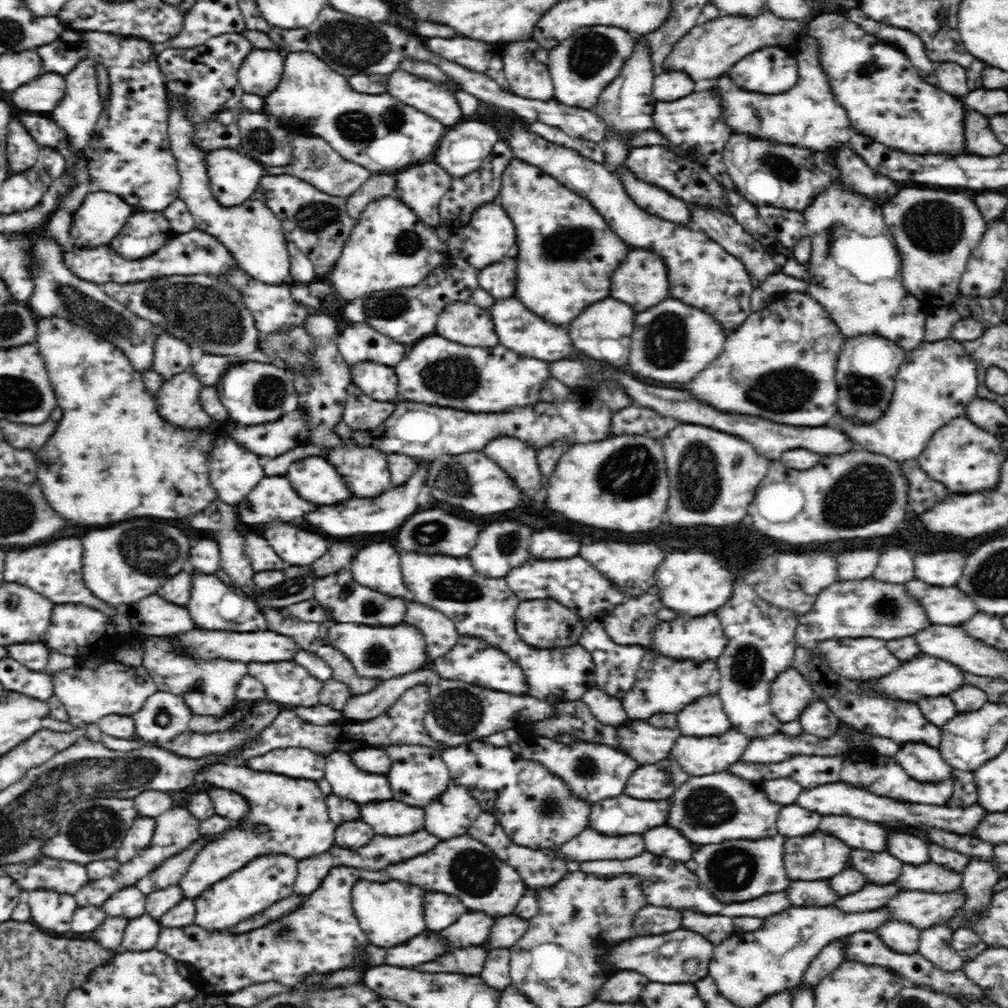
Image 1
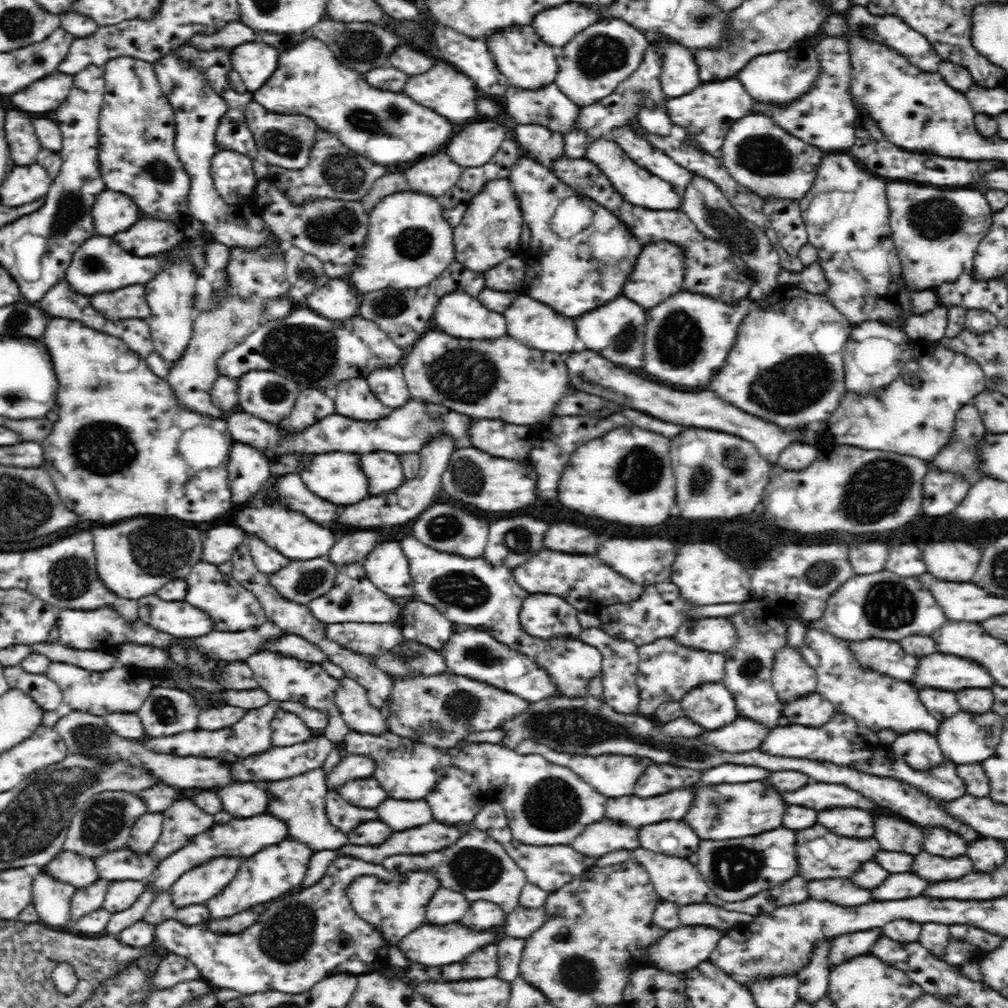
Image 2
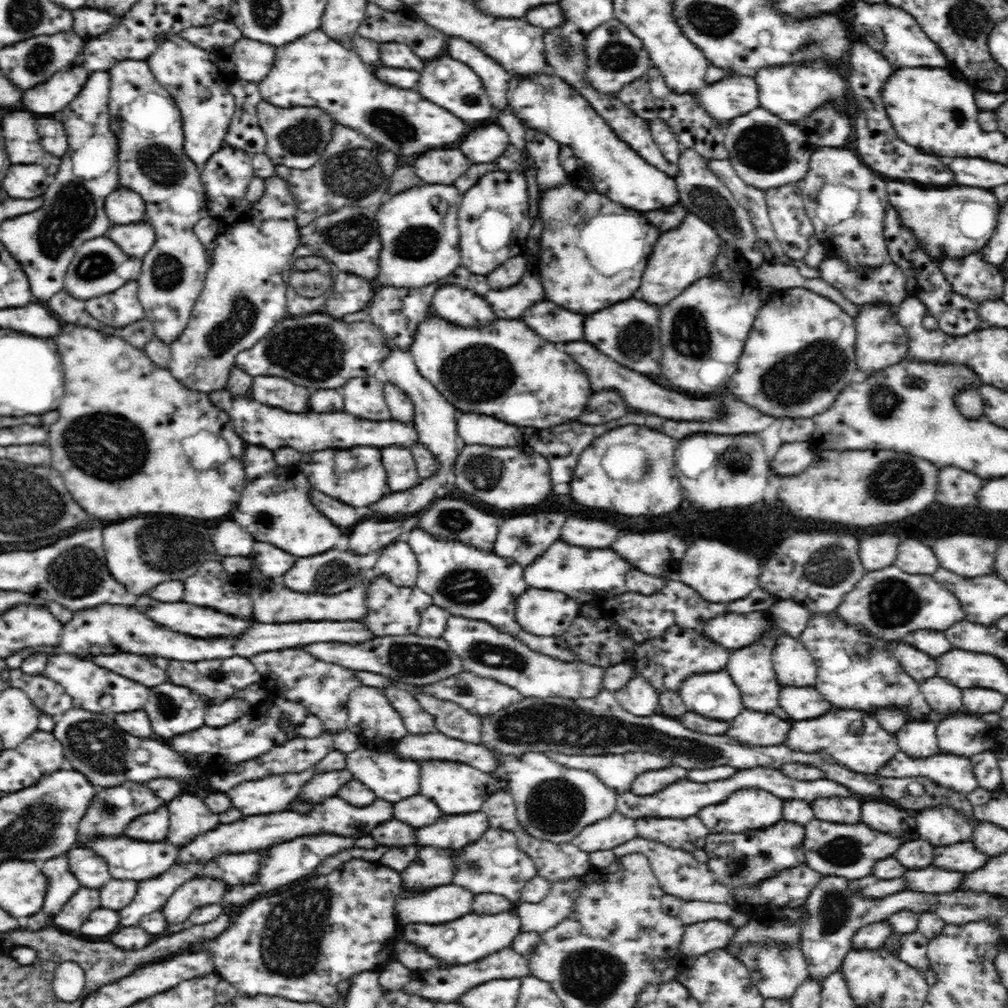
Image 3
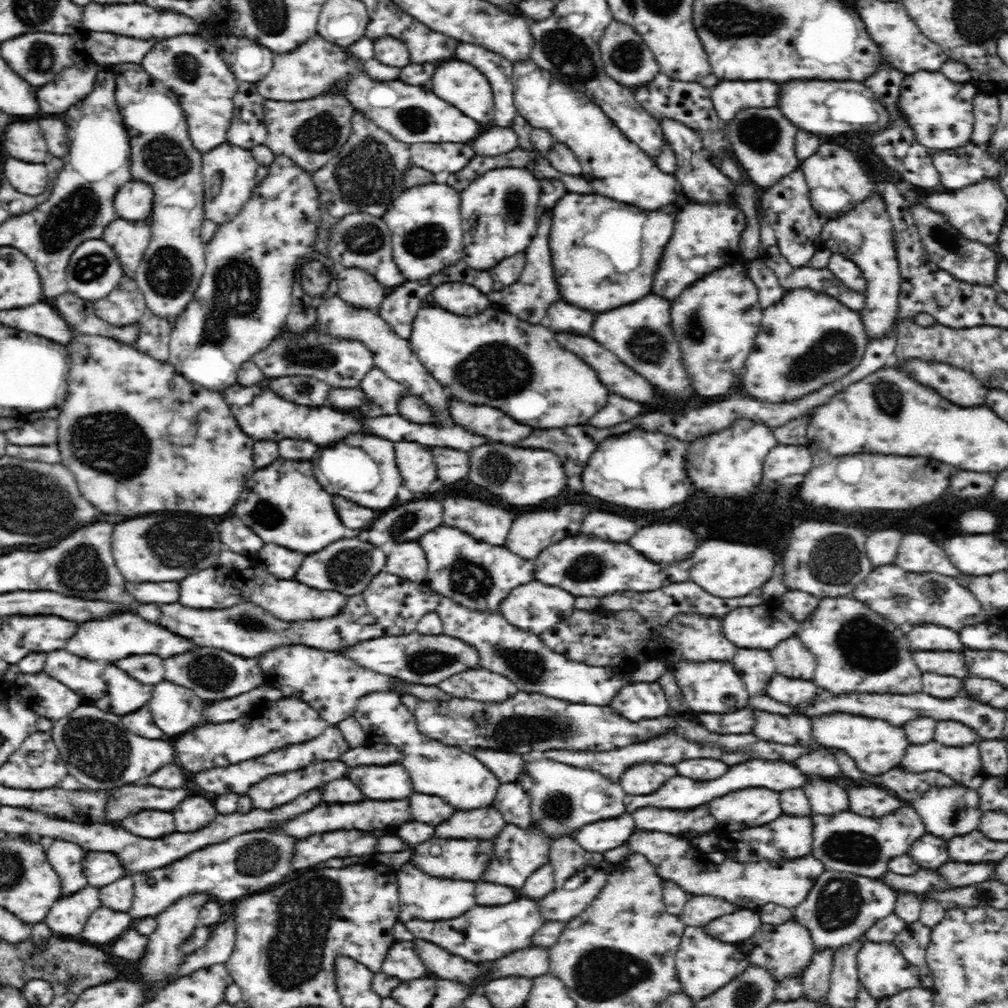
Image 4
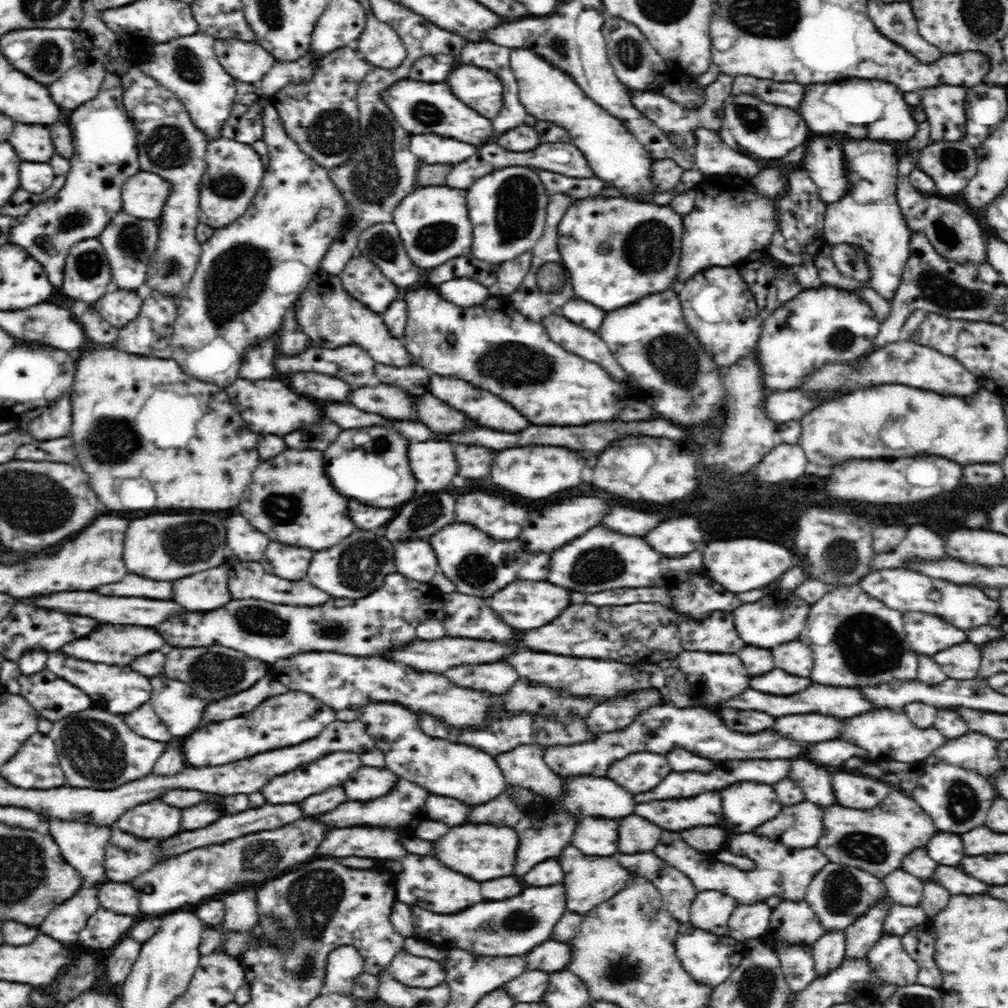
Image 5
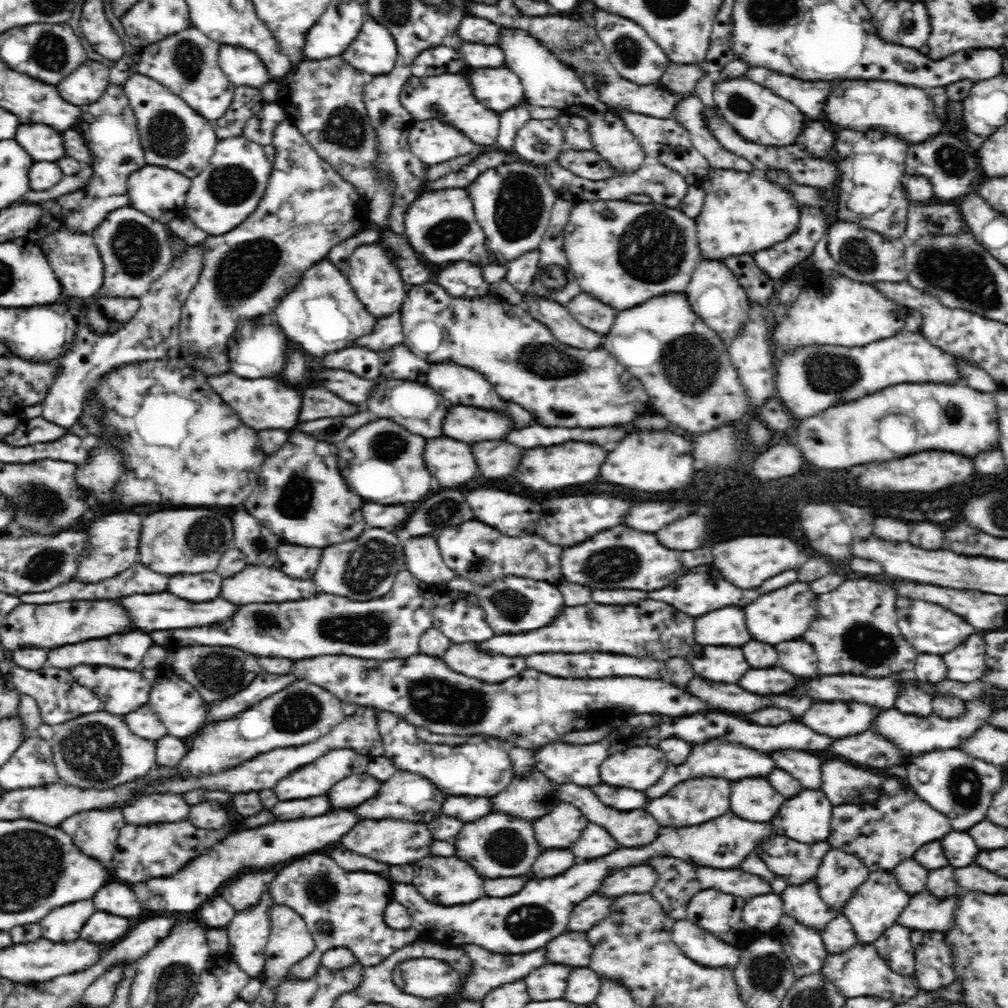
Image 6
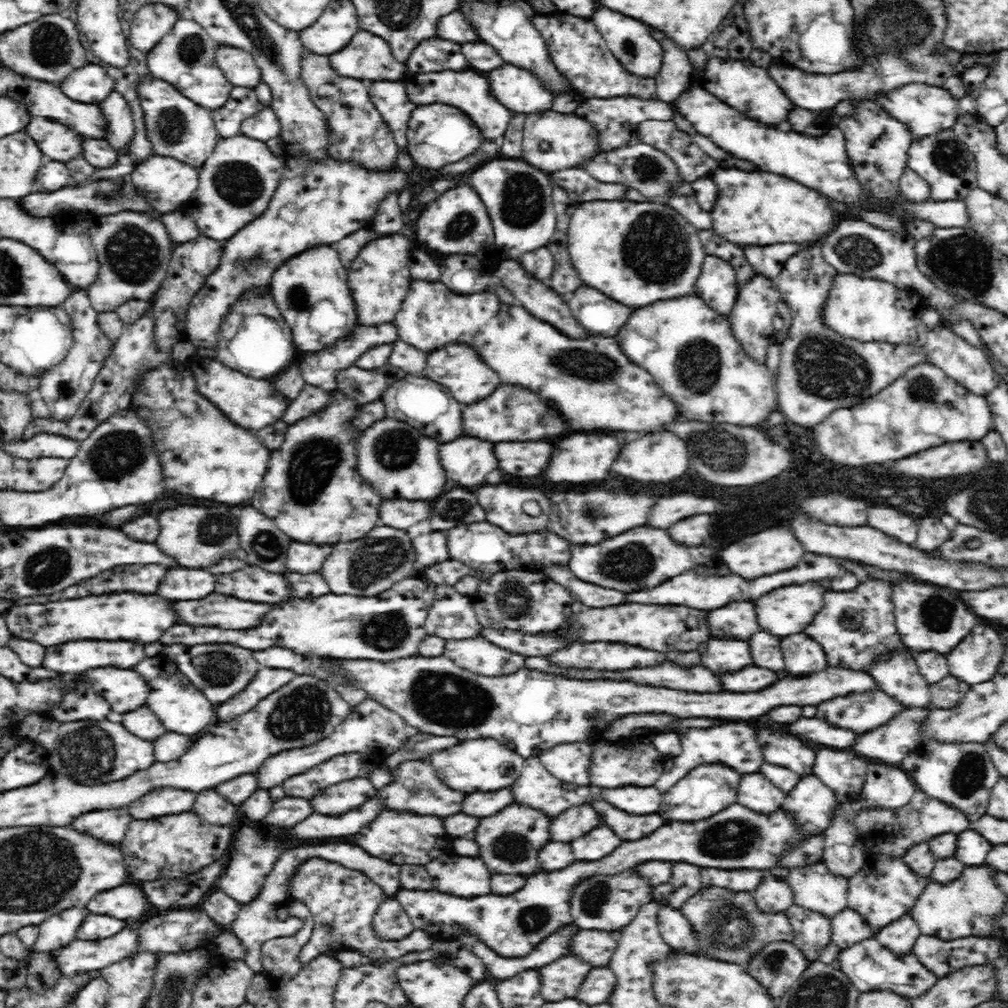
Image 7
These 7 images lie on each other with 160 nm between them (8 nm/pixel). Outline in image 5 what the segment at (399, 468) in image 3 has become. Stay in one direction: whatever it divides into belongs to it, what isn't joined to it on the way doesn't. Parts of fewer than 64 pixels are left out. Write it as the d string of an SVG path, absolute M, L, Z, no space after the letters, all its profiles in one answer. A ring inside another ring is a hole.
M428 439L422 442L409 442L408 465L412 469L412 474L416 478L416 482L422 483L426 490L442 490L444 486L452 484L450 480L456 476L458 464L454 457L454 447L446 441L436 441L436 439Z

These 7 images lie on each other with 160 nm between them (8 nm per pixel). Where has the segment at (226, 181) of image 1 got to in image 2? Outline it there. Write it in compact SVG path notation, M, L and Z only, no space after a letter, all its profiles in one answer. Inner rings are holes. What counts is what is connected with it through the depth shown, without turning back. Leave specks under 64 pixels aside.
M221 149L211 160L212 180L218 194L229 205L251 198L258 182L253 159L233 150Z

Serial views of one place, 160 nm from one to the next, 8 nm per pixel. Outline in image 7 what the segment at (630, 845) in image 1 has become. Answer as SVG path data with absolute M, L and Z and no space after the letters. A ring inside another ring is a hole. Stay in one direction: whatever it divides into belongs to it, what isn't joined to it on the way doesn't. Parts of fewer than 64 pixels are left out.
M598 826L590 830L586 836L576 838L572 842L575 860L600 860L608 856L614 848L618 848L622 840L606 826Z

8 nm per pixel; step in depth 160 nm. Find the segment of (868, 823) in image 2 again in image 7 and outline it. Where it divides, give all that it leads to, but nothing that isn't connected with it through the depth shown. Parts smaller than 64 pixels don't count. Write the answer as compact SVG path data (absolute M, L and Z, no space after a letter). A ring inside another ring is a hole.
M766 716L750 720L750 726L758 732L758 744L764 752L766 762L780 764L790 768L796 774L810 776L814 764L814 750L810 750L804 742L794 736L784 736L776 732L774 722L768 722Z

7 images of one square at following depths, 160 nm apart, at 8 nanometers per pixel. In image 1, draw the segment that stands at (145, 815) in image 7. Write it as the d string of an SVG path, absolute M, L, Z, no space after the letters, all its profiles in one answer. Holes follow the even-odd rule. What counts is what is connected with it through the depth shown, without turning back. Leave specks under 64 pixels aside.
M136 818L134 826L126 830L126 838L118 848L118 854L114 854L114 858L121 863L132 860L142 848L150 844L152 834L154 834L154 818Z

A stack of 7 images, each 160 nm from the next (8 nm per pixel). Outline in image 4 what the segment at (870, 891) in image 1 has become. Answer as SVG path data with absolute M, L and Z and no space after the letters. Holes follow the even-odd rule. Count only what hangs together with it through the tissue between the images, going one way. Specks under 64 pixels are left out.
M946 862L938 868L937 874L940 874L947 884L954 886L970 886L992 878L994 864L958 864L958 862Z

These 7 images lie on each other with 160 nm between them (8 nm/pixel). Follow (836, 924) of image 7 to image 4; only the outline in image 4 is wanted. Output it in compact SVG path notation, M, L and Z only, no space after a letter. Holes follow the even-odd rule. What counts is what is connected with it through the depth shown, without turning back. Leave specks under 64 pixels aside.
M828 949L814 953L806 970L800 974L802 981L802 999L808 1001L826 1000L832 970L833 954Z

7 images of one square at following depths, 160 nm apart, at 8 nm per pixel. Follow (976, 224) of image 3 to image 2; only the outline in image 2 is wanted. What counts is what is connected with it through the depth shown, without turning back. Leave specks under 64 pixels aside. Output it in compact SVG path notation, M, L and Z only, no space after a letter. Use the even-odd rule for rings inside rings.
M890 182L886 188L886 198L890 209L891 239L897 249L901 274L908 290L934 290L936 293L942 284L958 282L968 264L973 261L977 246L993 222L993 210L990 210L984 194L980 194L978 190L938 190L928 186Z

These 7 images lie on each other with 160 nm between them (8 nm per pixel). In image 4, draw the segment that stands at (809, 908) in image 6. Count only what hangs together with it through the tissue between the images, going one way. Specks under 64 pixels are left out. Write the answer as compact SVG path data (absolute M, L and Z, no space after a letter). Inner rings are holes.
M794 918L780 925L762 923L757 930L757 935L742 941L740 949L748 957L749 963L762 966L762 969L766 969L777 983L788 977L800 977L815 953L809 929L804 925L800 925Z

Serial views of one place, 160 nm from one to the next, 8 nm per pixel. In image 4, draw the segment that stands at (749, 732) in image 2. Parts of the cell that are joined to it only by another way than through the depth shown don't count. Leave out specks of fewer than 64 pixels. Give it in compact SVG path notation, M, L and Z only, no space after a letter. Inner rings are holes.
M754 710L754 718L756 718L756 724L752 734L756 738L762 738L766 742L776 742L776 744L792 744L792 746L814 744L812 726L806 716L800 716L800 714L780 716L780 714Z

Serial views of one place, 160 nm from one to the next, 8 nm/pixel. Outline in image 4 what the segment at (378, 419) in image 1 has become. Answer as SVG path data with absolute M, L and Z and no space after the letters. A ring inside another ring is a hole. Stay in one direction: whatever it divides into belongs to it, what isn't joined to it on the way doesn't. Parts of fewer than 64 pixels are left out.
M376 366L359 382L358 390L364 395L364 402L354 412L366 419L395 415L398 398L406 395L406 390L398 382L386 377Z

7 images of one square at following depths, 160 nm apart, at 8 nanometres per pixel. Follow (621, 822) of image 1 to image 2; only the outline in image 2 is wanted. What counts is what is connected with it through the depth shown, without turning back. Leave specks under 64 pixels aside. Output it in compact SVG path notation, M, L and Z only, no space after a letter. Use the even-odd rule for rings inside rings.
M690 786L654 798L610 798L610 806L606 806L606 818L622 818L622 822L630 822L630 826L638 828L662 820L682 820L694 800L694 792Z

